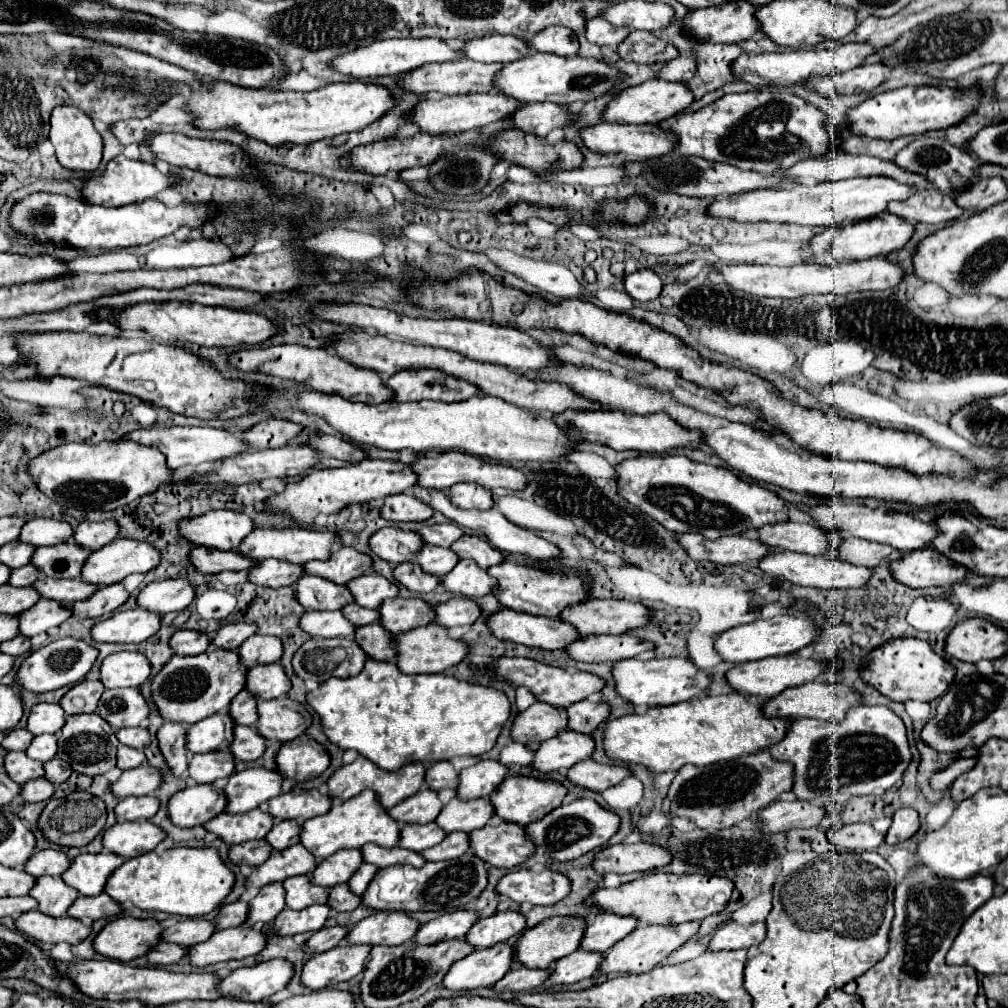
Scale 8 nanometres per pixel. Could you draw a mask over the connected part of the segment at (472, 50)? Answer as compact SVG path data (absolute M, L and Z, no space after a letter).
M490 35L466 41L462 55L480 63L510 63L528 55L528 43L512 35Z

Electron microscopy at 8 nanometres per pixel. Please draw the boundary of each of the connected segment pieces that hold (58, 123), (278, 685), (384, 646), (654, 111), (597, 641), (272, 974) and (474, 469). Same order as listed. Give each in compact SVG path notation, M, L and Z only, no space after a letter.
M58 105L50 115L50 141L56 149L58 161L74 171L96 171L102 159L102 137L94 129L92 119L72 105Z
M280 663L258 665L246 673L246 691L256 693L260 699L276 699L288 693L290 679L286 677Z
M378 623L356 627L354 641L364 649L364 653L370 659L384 661L384 659L396 657L396 651L394 651L394 645L392 645L392 635L384 627L380 627Z
M650 79L646 83L628 87L616 93L614 99L606 105L602 117L604 121L624 121L624 123L660 123L676 113L682 113L694 101L692 93L686 89L684 83L670 83L662 79Z
M628 633L624 635L590 635L580 641L572 641L566 653L574 661L586 663L616 663L636 657L642 651L650 651L650 641L640 641Z
M272 959L254 967L234 969L226 975L218 989L222 997L240 1001L266 1001L266 997L284 989L292 977L292 963L284 959Z
M444 451L444 453L438 453L436 457L424 457L420 455L414 463L410 463L410 467L414 469L414 473L418 475L418 481L416 485L420 485L422 489L436 489L436 491L444 491L448 489L450 485L448 483L460 483L460 481L468 481L468 483L476 483L480 487L486 487L486 489L496 489L496 487L506 487L506 489L512 489L512 491L520 491L526 487L526 479L520 471L516 471L514 467L508 467L508 465L500 465L500 463L490 463L490 461L484 461L476 455L468 455L464 451Z

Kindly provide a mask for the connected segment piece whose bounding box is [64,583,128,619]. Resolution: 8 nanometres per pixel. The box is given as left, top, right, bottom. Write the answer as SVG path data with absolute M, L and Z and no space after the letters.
M116 583L116 585L108 585L108 587L102 587L98 589L92 597L84 599L84 601L74 601L74 603L64 603L74 617L100 617L100 615L106 615L106 613L112 613L116 611L124 601L128 599L128 591Z

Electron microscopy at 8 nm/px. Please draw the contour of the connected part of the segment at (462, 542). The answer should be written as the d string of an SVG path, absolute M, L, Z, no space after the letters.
M462 535L458 541L450 545L450 549L460 557L460 559L472 559L480 569L488 569L492 565L498 565L504 561L502 551L498 551L494 545L490 545L484 537L480 535Z

